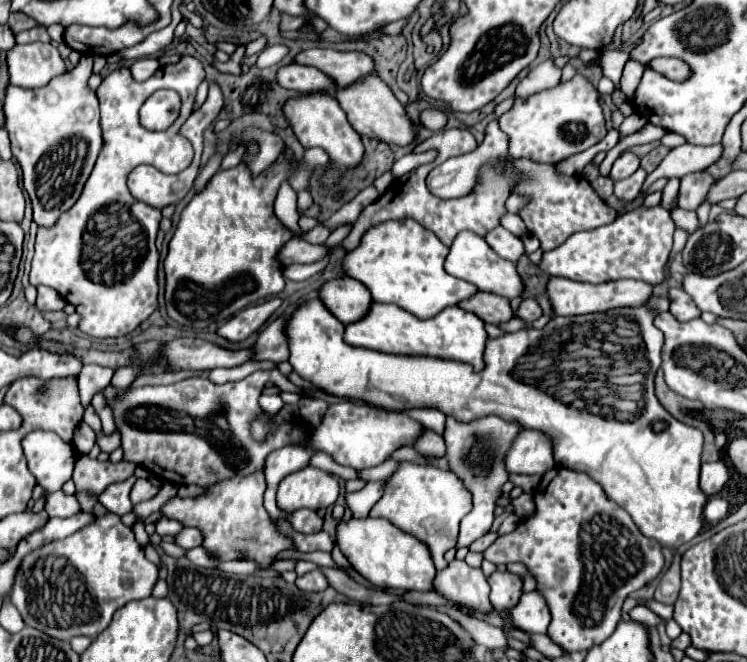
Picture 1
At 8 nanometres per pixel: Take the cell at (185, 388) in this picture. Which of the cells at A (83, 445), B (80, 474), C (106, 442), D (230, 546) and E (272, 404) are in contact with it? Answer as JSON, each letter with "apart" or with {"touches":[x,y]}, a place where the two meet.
{"A":"apart","B":{"touches":[131,461]},"C":{"touches":[120,436]},"D":{"touches":[234,477]},"E":{"touches":[261,406]}}

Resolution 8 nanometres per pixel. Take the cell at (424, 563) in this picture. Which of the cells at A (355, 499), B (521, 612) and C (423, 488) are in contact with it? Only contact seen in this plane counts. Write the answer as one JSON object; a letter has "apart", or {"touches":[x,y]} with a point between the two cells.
{"A":{"touches":[360,517]},"B":"apart","C":{"touches":[412,536]}}

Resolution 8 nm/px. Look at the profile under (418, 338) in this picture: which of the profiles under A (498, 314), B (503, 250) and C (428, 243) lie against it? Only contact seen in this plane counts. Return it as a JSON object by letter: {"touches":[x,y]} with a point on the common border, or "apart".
{"A":{"touches":[472,313]},"B":"apart","C":{"touches":[412,313]}}

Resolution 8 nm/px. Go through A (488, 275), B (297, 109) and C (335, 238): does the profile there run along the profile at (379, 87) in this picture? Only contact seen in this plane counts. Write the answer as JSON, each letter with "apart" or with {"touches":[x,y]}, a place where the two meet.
{"A":"apart","B":{"touches":[346,116]},"C":"apart"}

